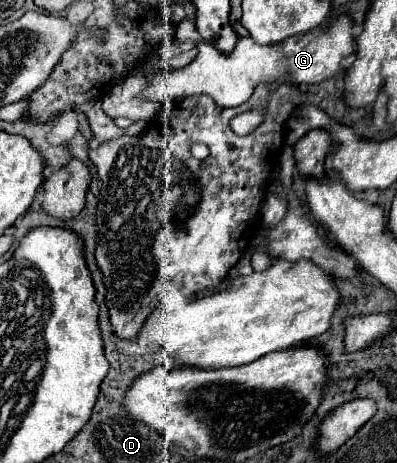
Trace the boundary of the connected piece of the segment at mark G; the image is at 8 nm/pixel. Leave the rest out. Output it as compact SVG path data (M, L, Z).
M196 16L184 18L180 24L177 24L177 32L175 34L179 41L192 41L197 40L198 54L197 58L185 66L185 68L179 68L179 70L173 70L173 72L159 72L153 76L153 80L147 84L147 88L143 90L143 98L145 100L151 100L151 102L179 102L187 96L193 96L193 94L207 94L211 96L219 106L227 106L227 108L233 108L233 106L239 106L243 104L245 100L251 98L253 90L257 84L261 82L291 82L291 84L317 84L317 82L323 82L327 78L331 78L337 70L339 70L339 62L349 56L353 52L353 22L349 16L339 16L331 26L321 26L321 28L315 28L307 34L301 34L301 36L293 36L293 38L287 38L287 40L281 40L277 46L263 46L263 44L257 44L253 42L251 36L245 36L245 38L239 38L237 44L235 44L235 50L231 52L231 56L225 56L221 54L219 50L215 50L209 42L206 42L196 28Z

